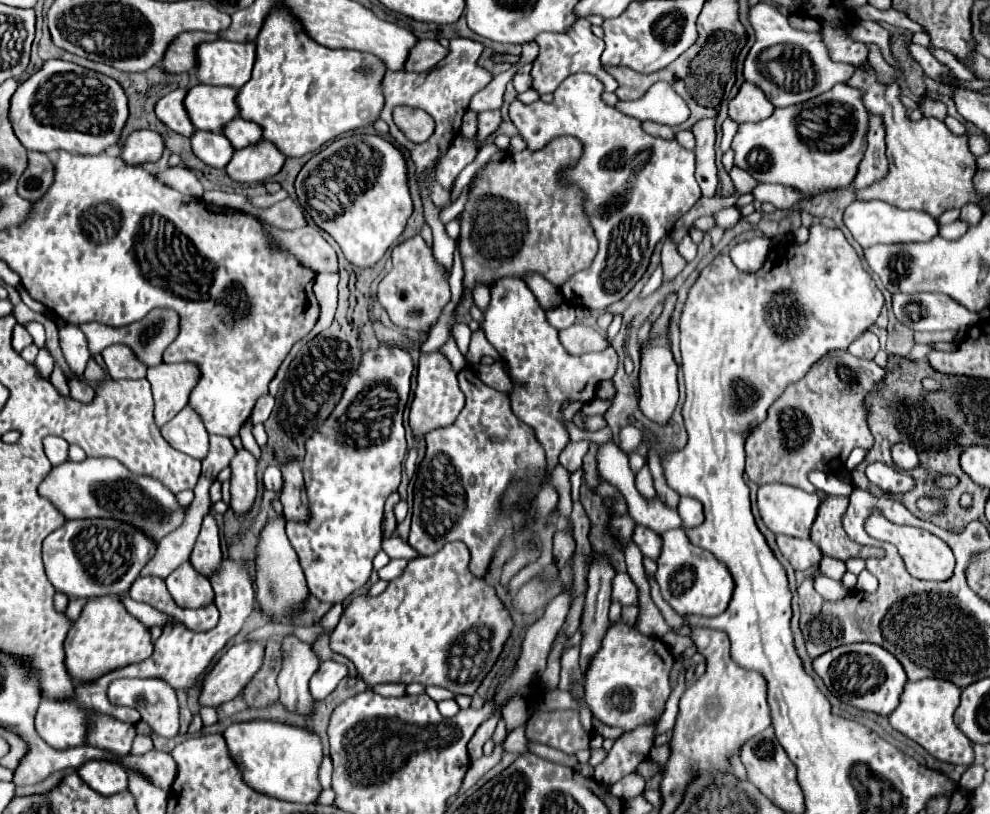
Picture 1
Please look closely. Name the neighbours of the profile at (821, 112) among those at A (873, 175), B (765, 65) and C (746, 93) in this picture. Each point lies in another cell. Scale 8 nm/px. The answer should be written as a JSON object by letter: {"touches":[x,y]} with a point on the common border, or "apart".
{"A":{"touches":[864,151]},"B":{"touches":[812,98]},"C":{"touches":[759,120]}}

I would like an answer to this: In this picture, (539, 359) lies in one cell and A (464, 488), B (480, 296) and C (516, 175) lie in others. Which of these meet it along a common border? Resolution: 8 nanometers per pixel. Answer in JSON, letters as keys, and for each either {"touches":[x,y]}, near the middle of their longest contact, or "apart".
{"A":{"touches":[532,430]},"B":{"touches":[489,298]},"C":{"touches":[505,276]}}

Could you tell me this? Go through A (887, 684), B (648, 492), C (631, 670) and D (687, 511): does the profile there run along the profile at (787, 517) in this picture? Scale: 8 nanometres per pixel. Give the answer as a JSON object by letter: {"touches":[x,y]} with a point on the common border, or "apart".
{"A":"apart","B":"apart","C":"apart","D":"apart"}

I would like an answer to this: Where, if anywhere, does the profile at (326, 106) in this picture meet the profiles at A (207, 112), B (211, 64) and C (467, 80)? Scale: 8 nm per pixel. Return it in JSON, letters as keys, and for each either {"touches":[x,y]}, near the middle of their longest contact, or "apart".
{"A":{"touches":[236,103]},"B":{"touches":[252,66]},"C":{"touches":[382,93]}}

